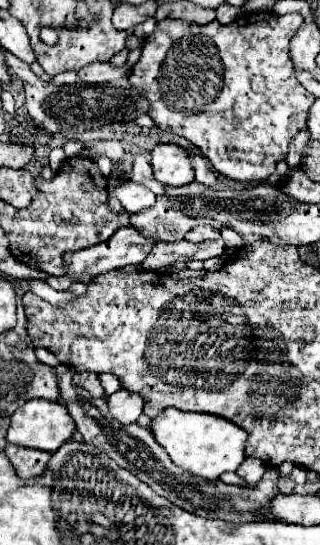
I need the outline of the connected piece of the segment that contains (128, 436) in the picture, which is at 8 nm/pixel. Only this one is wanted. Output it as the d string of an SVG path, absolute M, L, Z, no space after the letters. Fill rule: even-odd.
M58 365L58 367L54 367L54 371L56 371L60 395L68 407L68 413L76 421L76 427L78 427L82 439L86 443L92 443L94 447L98 447L100 453L108 455L112 461L116 461L120 467L134 473L138 479L144 479L146 485L150 485L158 495L172 501L176 507L182 507L190 513L198 513L200 517L206 517L206 519L224 519L230 523L246 523L246 521L254 521L254 511L258 507L264 507L264 503L268 503L278 493L278 469L276 467L266 467L266 473L258 481L258 485L244 485L244 487L226 485L220 479L216 479L216 481L198 479L198 477L190 475L188 471L182 471L168 459L168 453L164 451L164 447L156 445L156 437L152 435L152 431L148 431L148 427L140 427L138 423L122 427L114 419L110 419L106 401L90 397L88 391L80 391L80 387L76 387L72 383L72 375L74 375L72 367ZM94 409L100 411L100 415L102 415L100 419L94 417Z

